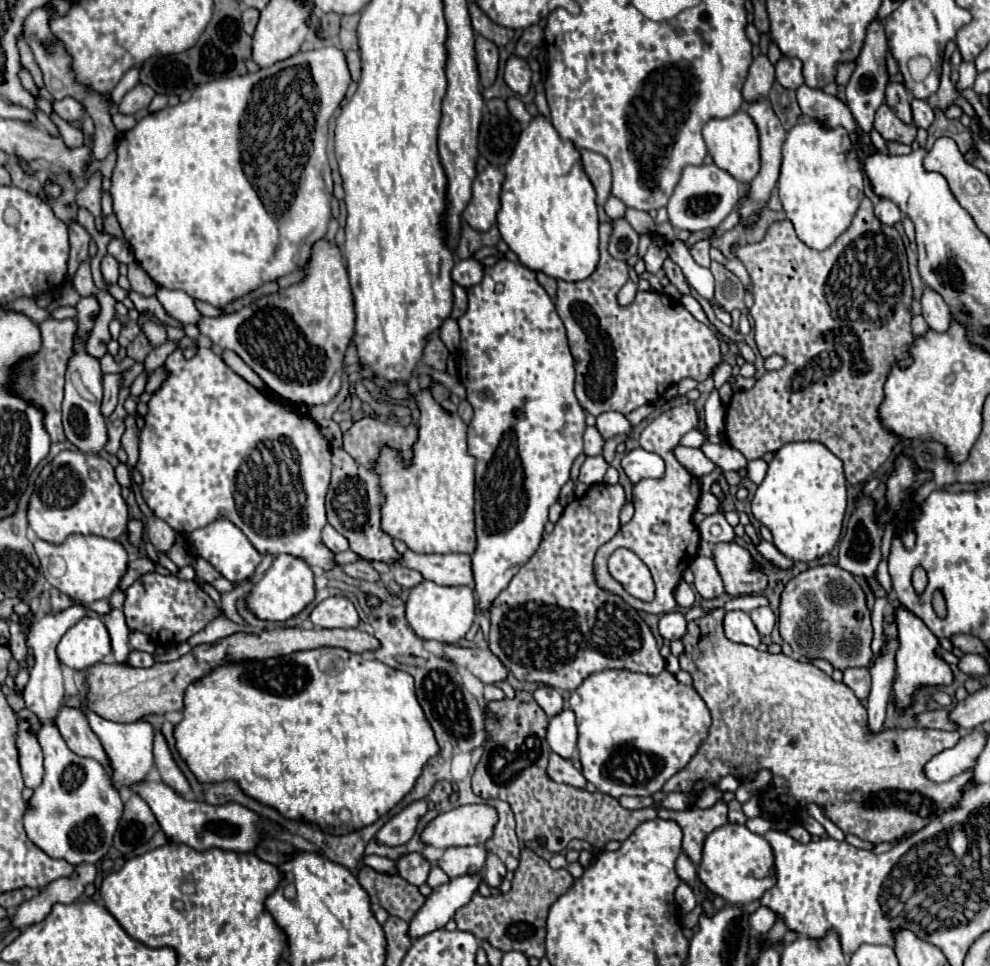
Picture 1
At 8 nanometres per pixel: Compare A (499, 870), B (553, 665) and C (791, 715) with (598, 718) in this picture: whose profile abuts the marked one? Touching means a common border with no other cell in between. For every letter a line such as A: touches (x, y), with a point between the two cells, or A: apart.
A: apart
B: touches (616, 668)
C: touches (702, 742)

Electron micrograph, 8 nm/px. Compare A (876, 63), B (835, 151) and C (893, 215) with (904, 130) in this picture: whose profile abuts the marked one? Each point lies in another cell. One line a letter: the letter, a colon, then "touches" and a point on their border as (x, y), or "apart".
A: touches (875, 113)
B: apart
C: apart

